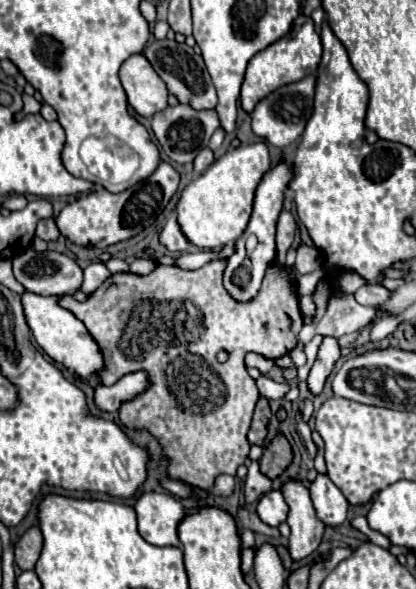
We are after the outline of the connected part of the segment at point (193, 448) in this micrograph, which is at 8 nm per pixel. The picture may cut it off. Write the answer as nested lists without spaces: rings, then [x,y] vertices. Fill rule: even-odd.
[[[212,259],[208,261],[204,267],[196,269],[196,271],[184,271],[176,265],[170,265],[170,267],[164,267],[164,265],[156,265],[156,269],[148,275],[134,275],[134,273],[116,273],[112,277],[108,277],[86,301],[76,301],[74,297],[62,297],[60,299],[60,305],[64,309],[70,309],[82,323],[84,327],[88,329],[88,333],[94,337],[94,341],[98,343],[100,347],[100,353],[102,353],[102,359],[104,359],[104,367],[100,369],[100,383],[102,385],[114,385],[124,373],[132,373],[136,369],[148,369],[152,373],[152,389],[148,393],[144,393],[142,397],[136,397],[136,401],[128,401],[120,407],[120,421],[124,427],[146,427],[154,437],[158,437],[158,441],[162,443],[164,447],[164,455],[170,459],[170,475],[200,489],[200,491],[210,491],[214,487],[214,481],[218,475],[226,473],[226,475],[236,475],[236,469],[246,461],[248,457],[248,451],[250,451],[250,443],[246,439],[246,433],[250,429],[250,421],[252,421],[252,411],[254,411],[254,405],[258,401],[258,387],[254,385],[254,379],[248,375],[246,371],[246,365],[244,365],[244,355],[254,351],[254,353],[260,353],[262,357],[266,359],[278,359],[286,353],[290,353],[294,347],[296,347],[296,339],[298,339],[298,333],[302,329],[302,313],[300,313],[300,307],[298,307],[298,293],[296,293],[296,285],[294,285],[294,277],[292,277],[292,271],[290,267],[284,267],[284,265],[278,265],[278,263],[272,263],[264,275],[264,281],[262,281],[262,287],[258,291],[258,295],[246,303],[240,303],[236,301],[222,285],[222,275],[224,275],[224,269],[226,269],[226,259]],[[218,351],[228,351],[228,359],[224,363],[218,361]]]

